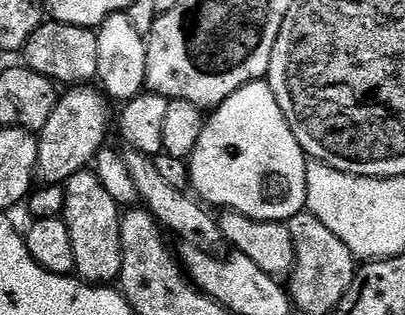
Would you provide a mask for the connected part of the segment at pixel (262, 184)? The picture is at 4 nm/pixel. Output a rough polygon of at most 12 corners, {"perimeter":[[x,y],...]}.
{"perimeter":[[269,82],[209,112],[188,160],[211,208],[297,220],[308,156]]}

